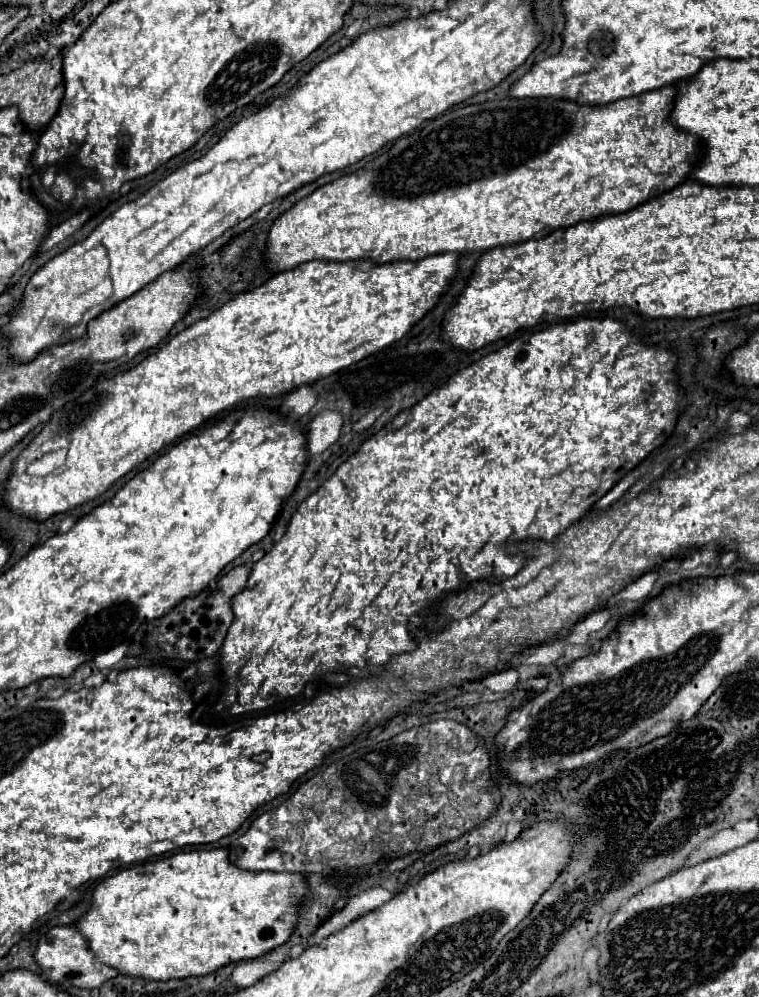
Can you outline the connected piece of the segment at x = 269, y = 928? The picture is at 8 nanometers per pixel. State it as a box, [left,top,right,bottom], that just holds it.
[75,849,307,981]

